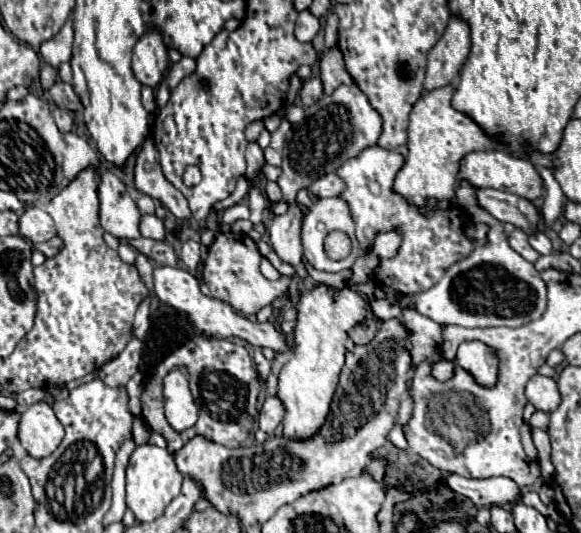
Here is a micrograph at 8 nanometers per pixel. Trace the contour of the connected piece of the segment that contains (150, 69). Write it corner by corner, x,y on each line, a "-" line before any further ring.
157,31
145,33
133,47
133,73
141,85
157,89
169,67
167,47

